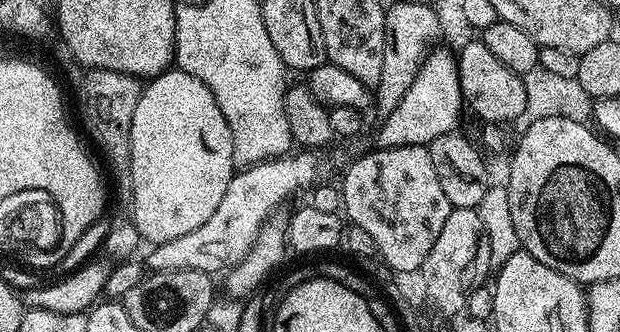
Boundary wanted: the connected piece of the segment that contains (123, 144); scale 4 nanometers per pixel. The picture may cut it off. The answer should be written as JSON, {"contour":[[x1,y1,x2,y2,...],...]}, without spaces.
{"contour":[[93,67,83,72,84,80,80,83,80,119,88,130,88,135,100,146,112,175,124,185,132,181,132,142,130,141,130,125,134,121,134,109,138,109,138,101,142,90,141,80,135,75,127,75,121,71,98,69]]}

